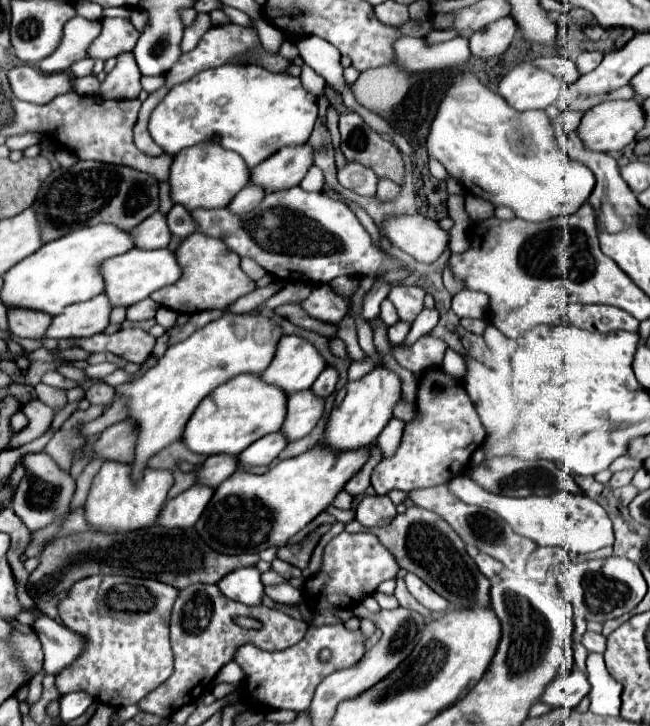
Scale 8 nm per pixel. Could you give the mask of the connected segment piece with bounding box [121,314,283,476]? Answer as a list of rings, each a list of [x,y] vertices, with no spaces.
[[[223,314],[221,318],[199,328],[187,340],[183,340],[175,346],[169,346],[165,356],[151,370],[147,370],[147,374],[143,378],[123,384],[121,394],[127,396],[127,400],[129,400],[129,418],[137,420],[137,426],[139,426],[135,460],[131,464],[133,474],[139,476],[143,472],[143,468],[147,466],[147,460],[153,454],[157,454],[161,448],[169,446],[183,434],[185,424],[191,418],[191,414],[195,412],[195,408],[199,406],[199,402],[207,394],[211,394],[217,386],[221,386],[223,382],[227,382],[239,374],[261,374],[271,364],[281,336],[283,336],[283,330],[271,318],[267,318],[263,314]]]

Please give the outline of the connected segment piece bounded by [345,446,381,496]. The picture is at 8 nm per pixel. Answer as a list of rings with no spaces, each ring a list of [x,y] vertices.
[[[375,446],[375,448],[371,448],[371,456],[369,456],[367,464],[345,484],[345,492],[351,496],[363,494],[371,484],[371,472],[373,472],[375,464],[379,464],[379,460],[381,460],[381,450],[379,450],[379,446]]]

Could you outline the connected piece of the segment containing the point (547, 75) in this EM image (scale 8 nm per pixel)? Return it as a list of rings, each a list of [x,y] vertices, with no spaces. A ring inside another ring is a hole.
[[[521,62],[499,82],[499,94],[515,110],[545,110],[559,100],[561,86],[563,80],[555,74]]]

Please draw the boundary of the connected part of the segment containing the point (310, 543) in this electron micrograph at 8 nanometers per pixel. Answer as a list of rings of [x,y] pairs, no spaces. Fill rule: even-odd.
[[[323,524],[317,530],[313,530],[305,540],[301,540],[301,542],[297,542],[293,546],[281,546],[277,550],[277,558],[281,558],[281,560],[285,560],[285,562],[289,562],[289,564],[293,564],[293,566],[297,566],[301,570],[305,570],[307,564],[309,564],[309,558],[311,558],[313,550],[315,550],[315,546],[317,546],[317,542],[321,540],[321,536],[329,528],[331,528],[329,524]]]

